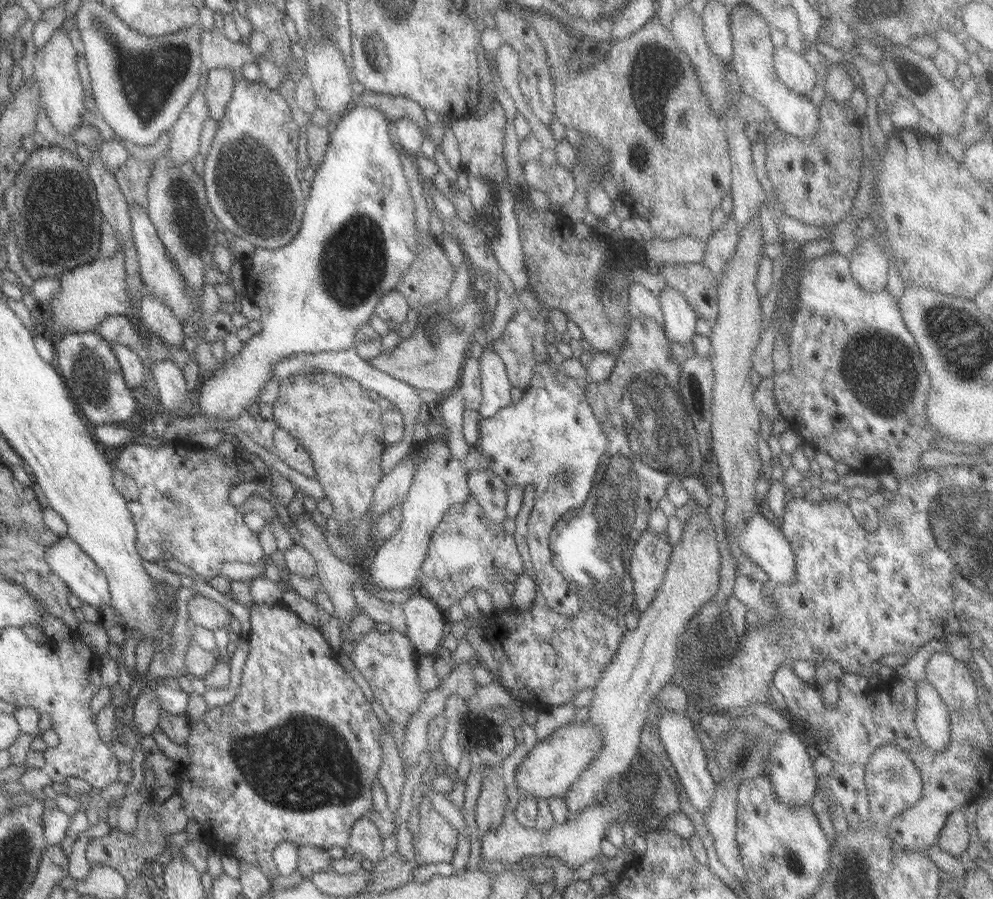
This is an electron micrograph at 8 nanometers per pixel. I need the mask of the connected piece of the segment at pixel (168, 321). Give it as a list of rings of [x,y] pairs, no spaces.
[[[148,292],[141,300],[138,314],[141,316],[140,324],[144,326],[146,333],[160,337],[172,349],[183,347],[183,325],[159,298]]]

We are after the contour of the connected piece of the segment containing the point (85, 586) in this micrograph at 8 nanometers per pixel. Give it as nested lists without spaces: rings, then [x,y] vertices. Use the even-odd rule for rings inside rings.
[[[68,535],[62,536],[56,544],[52,544],[45,550],[45,561],[52,572],[66,583],[69,592],[82,602],[90,604],[97,610],[111,606],[111,596],[105,574]]]

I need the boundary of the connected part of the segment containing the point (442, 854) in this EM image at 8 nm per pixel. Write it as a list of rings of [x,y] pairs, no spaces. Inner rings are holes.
[[[428,796],[420,800],[418,834],[413,836],[415,861],[420,867],[451,863],[456,852],[458,831],[435,810]]]

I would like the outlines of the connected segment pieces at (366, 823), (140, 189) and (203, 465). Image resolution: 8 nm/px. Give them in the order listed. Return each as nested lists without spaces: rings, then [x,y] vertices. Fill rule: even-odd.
[[[369,816],[360,818],[352,828],[349,847],[354,853],[362,854],[365,859],[375,864],[380,860],[383,852],[383,840],[380,836],[377,826]]]
[[[129,156],[125,165],[115,173],[119,189],[125,196],[127,203],[143,206],[146,213],[148,206],[147,184],[150,175],[151,172],[147,164],[136,160],[133,156]]]
[[[132,442],[124,446],[117,457],[114,469],[130,478],[138,487],[139,495],[134,500],[128,500],[127,507],[136,525],[136,550],[144,560],[150,563],[163,559],[178,560],[206,581],[219,575],[223,562],[258,564],[263,560],[264,551],[258,541],[258,533],[251,531],[244,523],[246,509],[236,508],[228,498],[232,485],[239,479],[236,458],[226,461],[219,449],[188,451],[177,442],[166,447]]]

